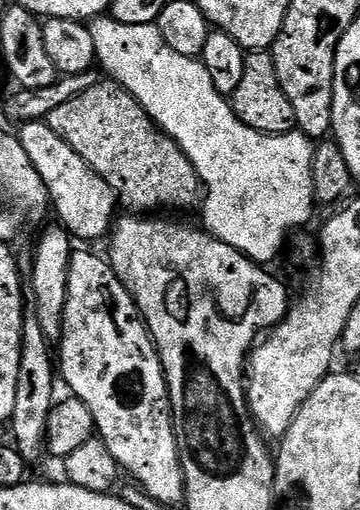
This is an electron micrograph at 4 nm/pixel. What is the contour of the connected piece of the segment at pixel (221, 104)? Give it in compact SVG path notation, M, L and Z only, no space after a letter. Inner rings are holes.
M99 17L89 20L88 26L92 33L92 45L96 45L97 58L101 62L103 59L106 63L114 63L113 82L119 83L125 91L132 93L132 97L136 97L138 104L150 114L151 119L158 124L159 128L165 131L170 138L178 142L180 149L188 157L188 161L192 161L201 186L204 188L204 203L206 199L206 208L202 211L202 219L206 222L203 223L205 230L209 231L215 239L219 239L224 245L236 249L241 255L247 255L252 262L259 265L270 265L270 262L281 253L282 242L285 241L286 234L288 234L288 239L291 233L305 228L302 226L314 215L316 200L314 197L314 186L312 185L312 157L314 156L315 144L307 135L302 134L297 129L289 131L286 135L262 135L256 129L244 125L236 117L236 113L234 112L233 106L228 102L227 96L221 95L216 89L216 85L212 85L212 77L208 77L208 69L202 64L201 58L193 59L192 57L184 57L184 53L176 53L176 49L172 49L168 45L168 41L164 41L164 37L160 37L160 29L155 24L124 25L109 17Z

